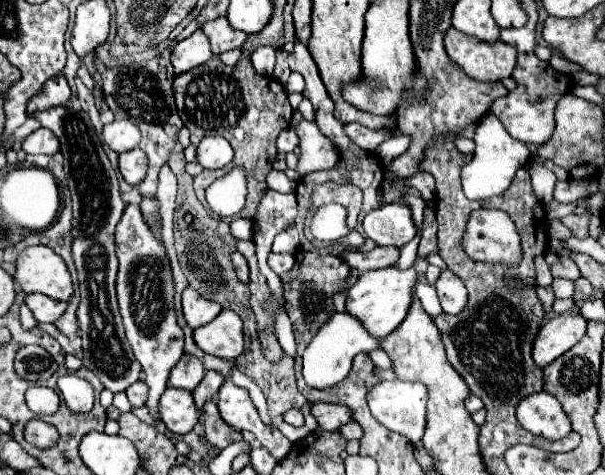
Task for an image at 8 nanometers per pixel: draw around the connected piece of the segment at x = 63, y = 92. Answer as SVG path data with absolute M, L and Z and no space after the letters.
M59 73L57 77L53 77L53 81L49 81L49 85L45 85L45 93L33 97L33 101L29 101L27 105L27 113L37 113L37 111L45 111L51 107L59 107L65 105L71 97L71 89L63 77L63 73Z

